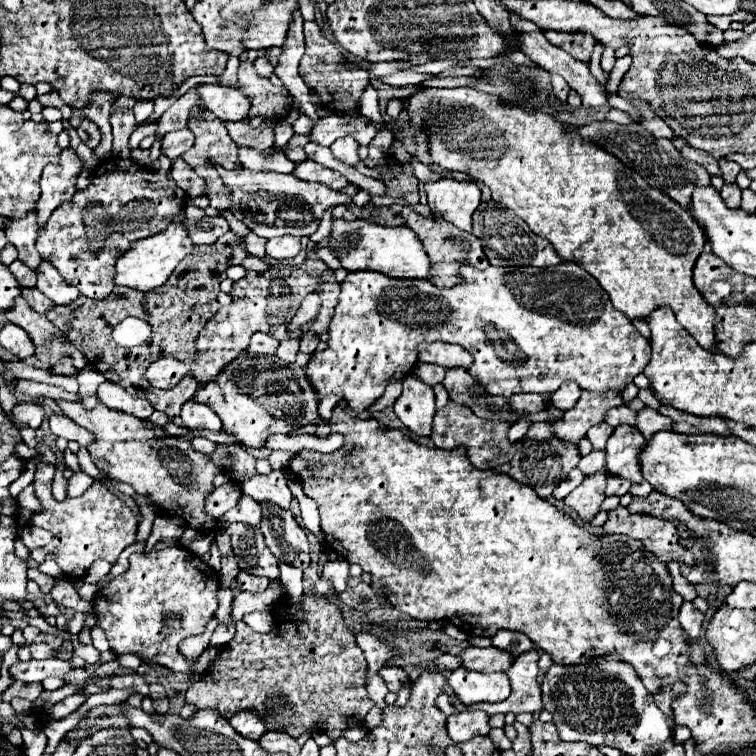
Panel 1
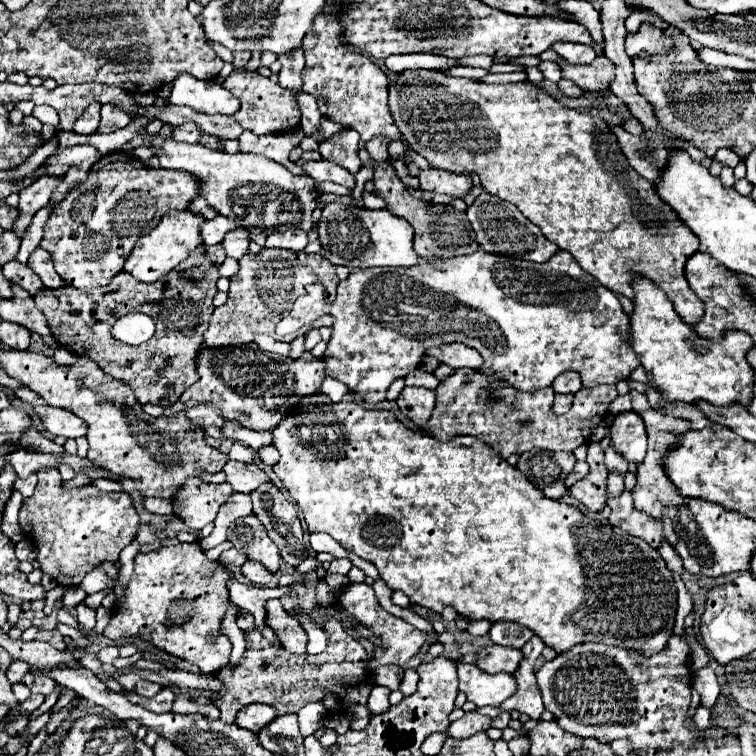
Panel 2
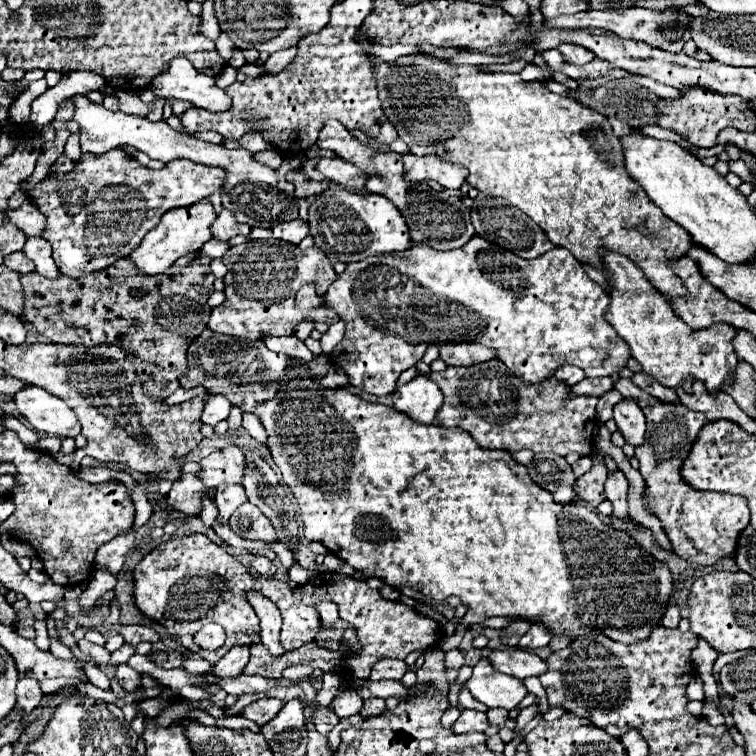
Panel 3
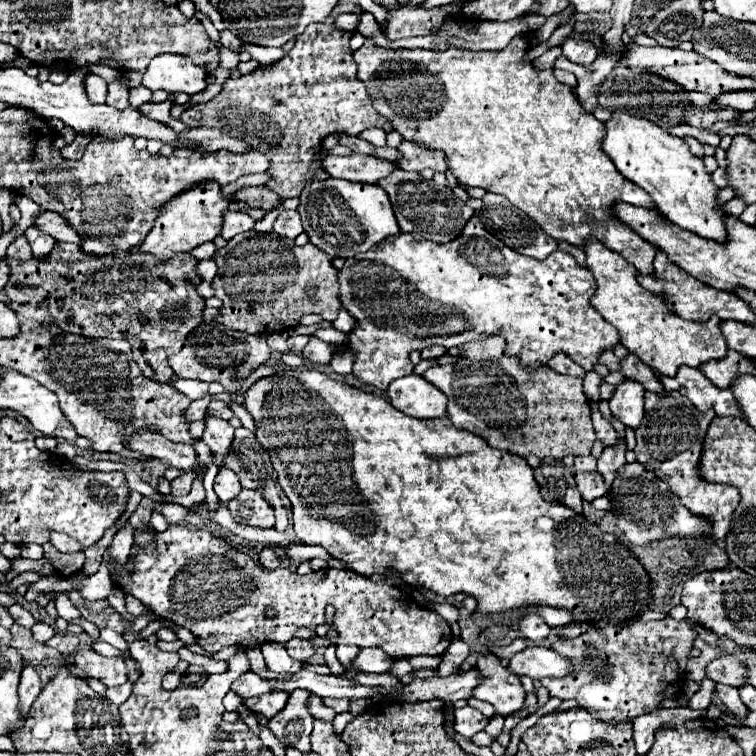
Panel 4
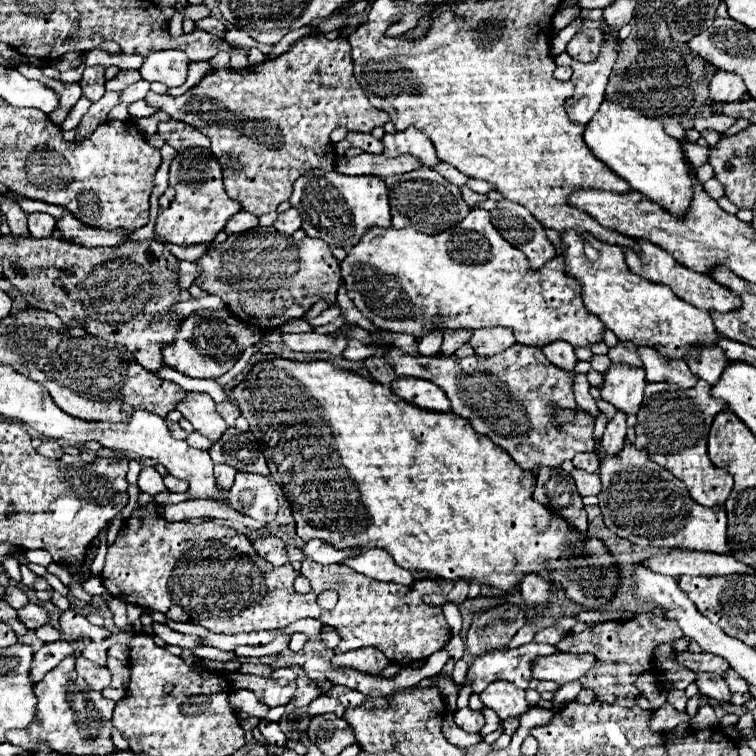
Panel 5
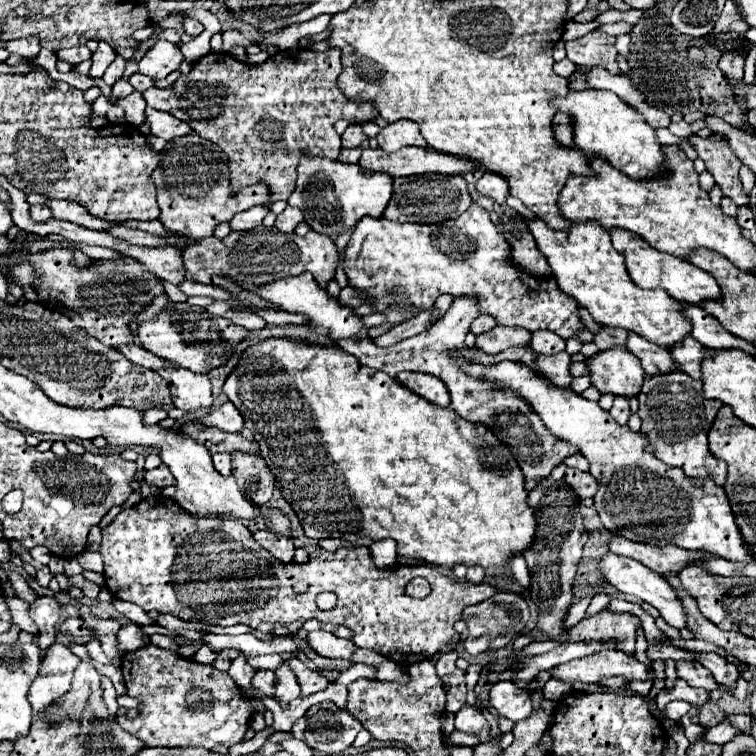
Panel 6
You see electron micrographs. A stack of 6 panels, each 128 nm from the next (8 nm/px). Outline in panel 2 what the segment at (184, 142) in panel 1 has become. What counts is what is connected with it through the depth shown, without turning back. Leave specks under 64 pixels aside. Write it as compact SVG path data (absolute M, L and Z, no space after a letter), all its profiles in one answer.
M186 122L186 124L178 126L178 128L174 128L172 138L178 140L178 142L190 142L190 144L196 144L196 142L200 140L200 134L202 134L202 130L200 130L194 122Z

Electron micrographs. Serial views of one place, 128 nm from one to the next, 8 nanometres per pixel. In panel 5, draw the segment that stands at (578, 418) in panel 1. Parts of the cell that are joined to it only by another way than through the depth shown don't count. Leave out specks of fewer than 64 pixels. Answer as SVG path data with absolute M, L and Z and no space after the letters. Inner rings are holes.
M514 344L508 350L482 358L438 358L438 356L408 356L400 348L392 348L386 356L394 362L398 376L416 376L440 386L450 402L452 412L466 418L472 428L488 436L494 444L510 452L514 462L522 470L536 472L540 466L560 466L564 460L572 460L578 452L594 452L594 418L578 408L572 392L576 372L564 372L552 364L540 348ZM556 408L576 410L576 420L568 424L552 424Z

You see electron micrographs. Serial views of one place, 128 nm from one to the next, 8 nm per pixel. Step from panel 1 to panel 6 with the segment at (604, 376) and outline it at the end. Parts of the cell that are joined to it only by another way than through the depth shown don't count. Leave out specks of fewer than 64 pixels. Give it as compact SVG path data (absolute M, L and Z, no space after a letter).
M472 204L458 220L448 220L444 224L424 224L424 226L398 224L388 218L364 216L356 224L352 238L346 246L344 272L348 276L348 284L354 286L354 290L358 292L368 294L366 302L374 306L374 312L384 312L386 322L390 324L406 322L408 318L404 316L404 310L408 308L422 312L432 308L432 304L440 294L452 294L454 298L462 298L462 296L476 298L480 302L480 314L488 314L496 318L496 324L500 326L518 326L528 332L550 330L564 340L570 340L578 336L580 330L584 330L576 300L560 292L554 276L536 278L536 276L528 276L526 272L520 272L520 268L516 268L512 262L512 252L508 242L492 224L490 214L478 204Z

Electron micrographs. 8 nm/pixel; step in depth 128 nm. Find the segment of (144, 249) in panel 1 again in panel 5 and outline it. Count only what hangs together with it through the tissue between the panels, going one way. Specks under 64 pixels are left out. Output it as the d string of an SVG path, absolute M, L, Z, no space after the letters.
M200 148L178 152L178 156L170 164L170 186L160 196L160 210L154 226L156 240L178 246L210 244L224 228L228 218L232 218L240 210L240 204L228 200L224 182L222 178L214 176L214 168L218 170L214 156L206 154Z

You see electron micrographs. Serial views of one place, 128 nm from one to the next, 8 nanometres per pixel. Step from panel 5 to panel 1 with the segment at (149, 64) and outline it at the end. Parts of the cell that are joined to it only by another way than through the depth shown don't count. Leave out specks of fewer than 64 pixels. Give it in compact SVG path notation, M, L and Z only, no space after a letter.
M204 84L204 86L198 86L198 94L200 94L200 100L206 104L206 108L224 122L238 122L248 118L250 100L236 88Z

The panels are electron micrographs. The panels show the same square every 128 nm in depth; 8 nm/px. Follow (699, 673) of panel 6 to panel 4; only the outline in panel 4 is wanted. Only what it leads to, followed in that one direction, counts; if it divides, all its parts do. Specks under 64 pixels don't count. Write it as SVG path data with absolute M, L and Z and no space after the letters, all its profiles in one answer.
M716 684L716 696L724 702L724 706L732 712L734 718L744 720L748 716L748 708L744 708L744 702L740 700L736 688L724 686L724 684Z

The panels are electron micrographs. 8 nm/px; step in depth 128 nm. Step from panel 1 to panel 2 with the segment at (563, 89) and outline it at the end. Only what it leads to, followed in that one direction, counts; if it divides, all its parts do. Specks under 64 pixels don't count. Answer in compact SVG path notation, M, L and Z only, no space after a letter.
M540 62L538 70L544 74L544 78L552 80L554 84L558 84L562 80L562 70L560 70L560 66L556 62Z

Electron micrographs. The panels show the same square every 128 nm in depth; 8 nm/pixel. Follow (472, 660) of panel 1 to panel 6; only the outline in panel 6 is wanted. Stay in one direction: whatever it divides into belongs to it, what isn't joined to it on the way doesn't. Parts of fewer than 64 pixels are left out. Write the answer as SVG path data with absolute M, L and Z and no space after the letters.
M600 650L596 654L550 668L550 676L568 684L574 684L574 682L590 684L590 682L598 682L610 676L620 676L626 680L646 678L648 670L642 662L638 662L636 658L624 652Z

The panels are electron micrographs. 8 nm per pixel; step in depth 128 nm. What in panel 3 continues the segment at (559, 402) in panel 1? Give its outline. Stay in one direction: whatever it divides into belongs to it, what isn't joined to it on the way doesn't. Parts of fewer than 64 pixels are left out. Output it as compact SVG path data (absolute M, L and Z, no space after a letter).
M564 364L564 366L560 366L560 368L556 370L554 378L560 380L560 382L564 382L564 384L568 384L568 386L574 386L574 384L578 384L578 382L584 378L584 372L582 372L580 368L576 368L576 366Z

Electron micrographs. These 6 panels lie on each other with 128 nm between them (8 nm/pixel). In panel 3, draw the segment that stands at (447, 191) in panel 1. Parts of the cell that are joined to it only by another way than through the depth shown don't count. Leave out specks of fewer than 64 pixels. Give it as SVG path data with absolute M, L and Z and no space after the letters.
M406 154L404 156L404 170L406 170L406 180L436 180L442 184L442 188L452 188L458 190L468 176L468 170L460 164L444 162L438 156L414 156Z

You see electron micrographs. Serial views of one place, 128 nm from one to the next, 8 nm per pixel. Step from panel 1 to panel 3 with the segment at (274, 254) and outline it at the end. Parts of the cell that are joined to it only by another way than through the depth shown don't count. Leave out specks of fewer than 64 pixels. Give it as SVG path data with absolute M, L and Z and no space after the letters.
M300 218L292 222L280 222L272 228L272 238L284 240L290 244L300 244L306 236L308 236L308 224L302 222Z

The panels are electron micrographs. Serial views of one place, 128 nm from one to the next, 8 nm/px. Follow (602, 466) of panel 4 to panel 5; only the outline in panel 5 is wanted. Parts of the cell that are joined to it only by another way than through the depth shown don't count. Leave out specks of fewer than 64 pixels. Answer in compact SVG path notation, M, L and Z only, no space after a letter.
M616 412L614 420L608 422L604 438L598 446L598 456L600 460L604 456L614 456L616 452L620 452L620 448L624 446L624 438L626 438L626 414L624 412Z

